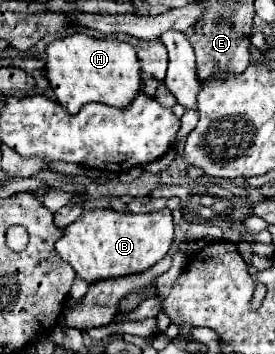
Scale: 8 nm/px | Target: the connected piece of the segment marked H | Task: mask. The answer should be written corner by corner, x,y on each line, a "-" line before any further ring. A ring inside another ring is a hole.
69,35
65,39
59,39
47,47
47,79
49,85
57,97
57,101
69,111
69,113
79,113
79,109
85,103
105,103
117,109
129,107
131,99
141,91
141,67
139,59
135,55
135,49
129,43
121,41
111,41
111,39
95,39
89,35

